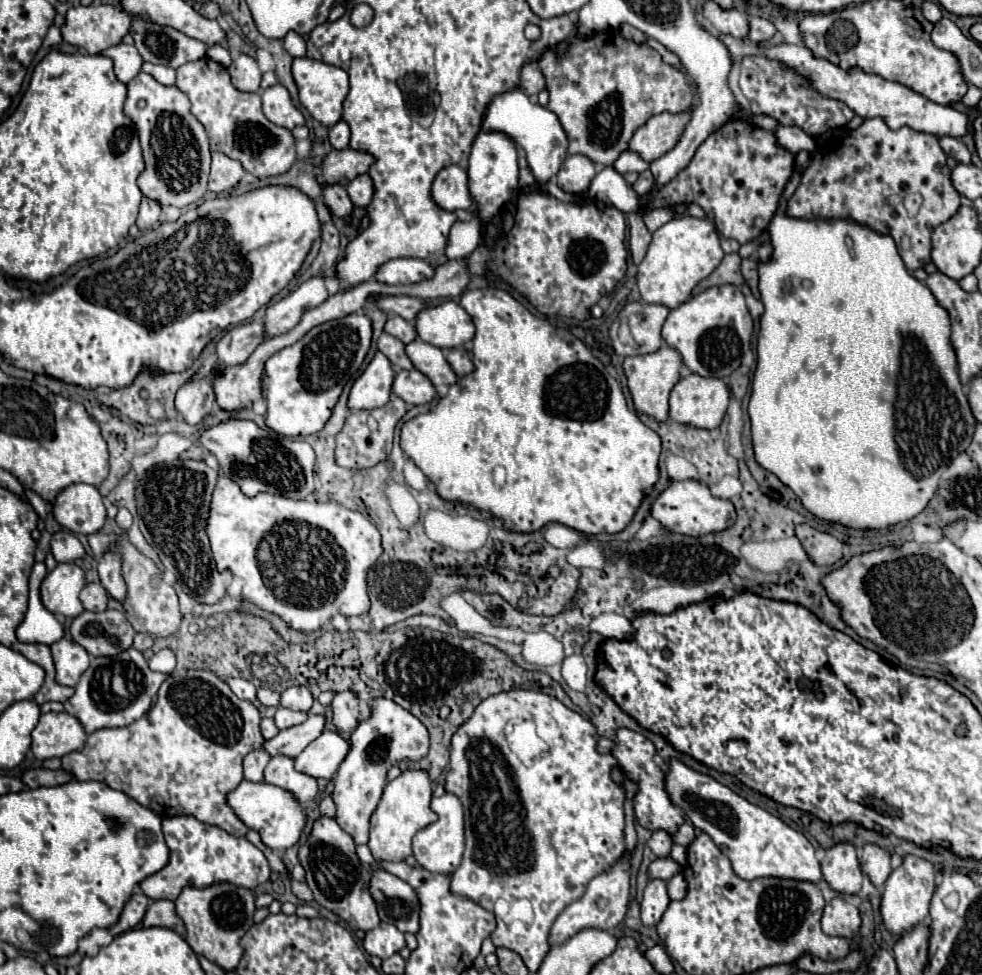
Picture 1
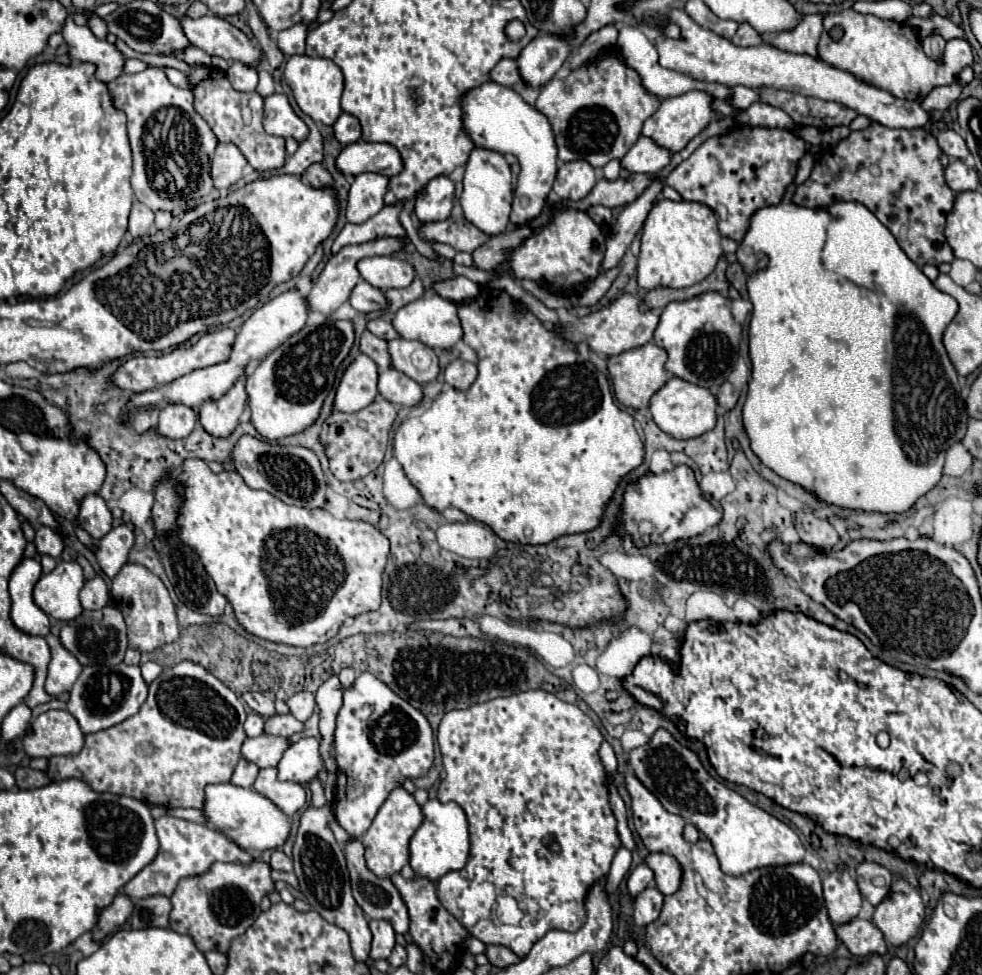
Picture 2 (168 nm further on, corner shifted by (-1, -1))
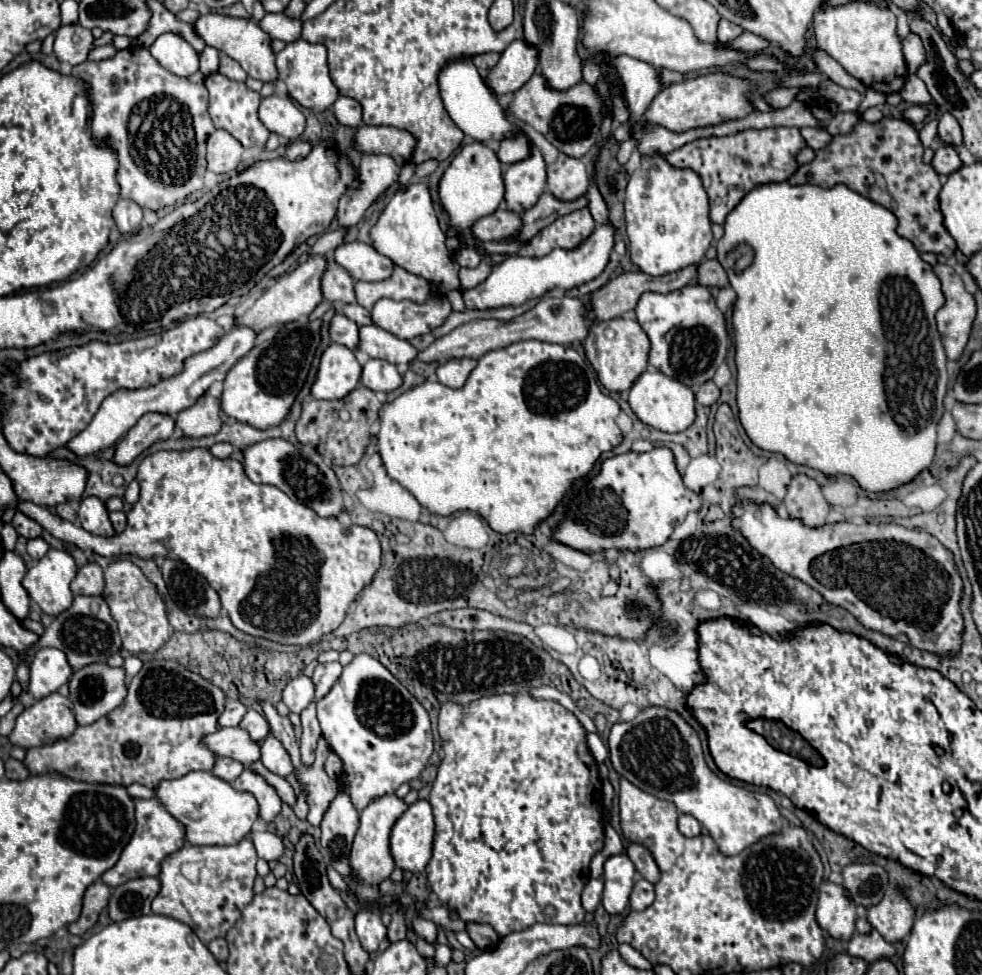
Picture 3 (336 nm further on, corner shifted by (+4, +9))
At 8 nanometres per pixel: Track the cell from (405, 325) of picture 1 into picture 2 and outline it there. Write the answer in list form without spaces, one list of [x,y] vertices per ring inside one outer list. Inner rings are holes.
[[[379,317],[379,319],[371,319],[371,321],[367,323],[367,329],[369,329],[373,335],[383,337],[383,339],[387,339],[387,341],[401,337],[401,335],[395,331],[393,323],[387,321],[387,319],[381,319],[381,317]]]

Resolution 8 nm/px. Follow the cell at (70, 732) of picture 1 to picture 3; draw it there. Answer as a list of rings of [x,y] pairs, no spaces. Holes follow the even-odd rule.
[[[52,693],[18,715],[16,727],[8,739],[12,745],[30,749],[66,739],[76,727],[78,723],[74,719],[72,701],[60,693]]]

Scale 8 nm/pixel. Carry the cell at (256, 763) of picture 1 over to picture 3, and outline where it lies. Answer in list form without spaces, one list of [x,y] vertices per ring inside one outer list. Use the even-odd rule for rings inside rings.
[[[216,759],[214,767],[212,767],[212,775],[216,775],[222,781],[228,781],[228,783],[232,783],[242,771],[244,771],[244,765],[234,759]]]

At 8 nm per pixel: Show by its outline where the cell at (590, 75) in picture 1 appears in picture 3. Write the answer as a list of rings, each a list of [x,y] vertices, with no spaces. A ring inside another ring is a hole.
[[[534,73],[516,93],[514,99],[508,103],[506,113],[514,115],[516,119],[532,125],[536,131],[540,131],[558,151],[570,155],[570,157],[582,157],[586,155],[592,145],[596,143],[596,133],[600,129],[602,121],[602,109],[604,101],[610,109],[610,95],[608,95],[610,83],[602,77],[598,81],[598,91],[594,93],[594,87],[580,81],[576,87],[568,89],[566,93],[550,91],[542,79],[540,73]]]

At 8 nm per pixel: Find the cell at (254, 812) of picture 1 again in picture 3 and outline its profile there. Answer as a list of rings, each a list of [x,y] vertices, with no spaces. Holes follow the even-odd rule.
[[[190,771],[178,779],[164,779],[154,791],[164,809],[184,825],[184,839],[190,845],[234,845],[250,833],[252,823],[258,819],[254,795],[234,791],[234,787],[210,775],[210,771]]]

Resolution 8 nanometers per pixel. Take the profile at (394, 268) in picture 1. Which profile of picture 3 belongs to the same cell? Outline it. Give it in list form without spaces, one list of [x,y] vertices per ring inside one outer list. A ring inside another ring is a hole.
[[[342,243],[334,249],[334,259],[338,265],[342,265],[352,279],[356,281],[382,281],[390,277],[390,267],[394,263],[374,251],[374,247],[366,243]]]

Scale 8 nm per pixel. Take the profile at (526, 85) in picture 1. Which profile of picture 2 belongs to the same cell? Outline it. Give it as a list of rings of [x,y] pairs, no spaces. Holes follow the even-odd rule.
[[[513,59],[499,61],[499,65],[495,65],[495,69],[491,71],[491,81],[499,83],[499,85],[505,85],[505,87],[523,87],[523,89],[527,89],[527,85],[525,85],[525,81],[519,73],[517,61],[513,61]]]

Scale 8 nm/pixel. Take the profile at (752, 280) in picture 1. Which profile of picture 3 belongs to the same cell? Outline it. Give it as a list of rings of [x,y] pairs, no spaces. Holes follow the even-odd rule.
[[[704,259],[696,265],[696,271],[698,271],[698,285],[704,285],[704,287],[728,287],[728,279],[726,279],[726,271],[722,271],[722,265],[712,259]]]

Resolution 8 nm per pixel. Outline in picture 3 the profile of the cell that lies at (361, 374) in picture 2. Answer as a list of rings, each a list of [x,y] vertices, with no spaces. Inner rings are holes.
[[[330,343],[320,357],[316,379],[310,387],[314,399],[342,399],[360,383],[362,367],[348,347]]]

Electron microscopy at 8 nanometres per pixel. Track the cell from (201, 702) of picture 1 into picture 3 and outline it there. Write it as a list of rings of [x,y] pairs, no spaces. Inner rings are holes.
[[[144,661],[142,669],[132,677],[128,685],[128,695],[122,705],[118,705],[110,715],[98,719],[92,725],[78,727],[68,739],[60,739],[52,745],[34,747],[26,751],[24,765],[30,775],[58,773],[72,781],[86,783],[108,783],[128,787],[130,783],[140,783],[146,787],[156,787],[162,779],[176,779],[186,775],[188,771],[210,771],[214,767],[214,755],[202,747],[202,735],[218,729],[218,715],[226,703],[226,695],[222,689],[214,687],[204,677],[192,673],[174,661]]]

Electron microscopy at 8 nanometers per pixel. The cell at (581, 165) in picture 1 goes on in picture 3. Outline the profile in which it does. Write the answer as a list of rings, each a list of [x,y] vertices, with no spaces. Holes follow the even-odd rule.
[[[560,153],[560,157],[548,165],[548,191],[560,201],[574,201],[588,189],[588,173],[580,159]]]

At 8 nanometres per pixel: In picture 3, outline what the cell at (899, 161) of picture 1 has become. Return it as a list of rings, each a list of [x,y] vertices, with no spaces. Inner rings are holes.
[[[882,119],[878,123],[860,121],[852,133],[836,135],[828,147],[816,151],[816,157],[812,163],[800,165],[798,171],[790,177],[790,183],[792,185],[812,183],[818,187],[834,187],[834,185],[842,183],[848,189],[852,189],[852,191],[872,199],[874,203],[890,209],[898,217],[898,235],[912,241],[920,253],[930,251],[930,253],[936,253],[936,255],[942,255],[948,259],[950,255],[956,253],[956,241],[946,231],[944,217],[940,213],[938,193],[940,193],[942,185],[938,179],[938,173],[934,171],[932,165],[922,163],[922,153],[924,153],[924,147],[918,139],[918,133],[908,121],[904,121],[904,119]]]

